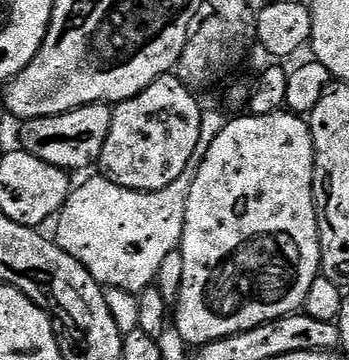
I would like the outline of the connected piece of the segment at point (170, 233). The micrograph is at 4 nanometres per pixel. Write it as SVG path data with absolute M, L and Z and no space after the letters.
M202 110L199 142L187 160L187 169L183 169L183 173L179 173L179 177L167 185L167 189L123 189L97 173L94 179L78 187L76 184L70 190L69 200L62 205L61 213L55 219L55 242L71 253L71 257L75 257L75 261L79 261L79 265L83 265L83 269L87 269L102 287L140 293L156 284L159 265L163 265L167 253L180 248L187 197L191 193L191 185L195 185L195 173L199 165L203 165L203 157L207 157L211 144L219 133L223 133L227 122L226 112L221 111Z

